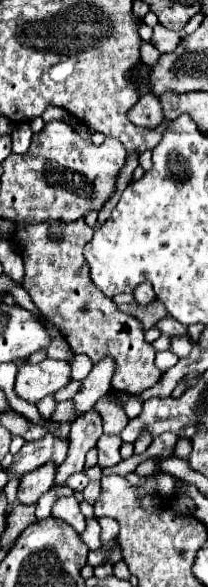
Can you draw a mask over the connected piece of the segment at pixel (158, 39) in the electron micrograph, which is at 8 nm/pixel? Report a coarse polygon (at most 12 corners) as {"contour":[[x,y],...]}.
{"contour":[[156,25],[152,45],[160,53],[170,53],[182,39],[182,33]]}

